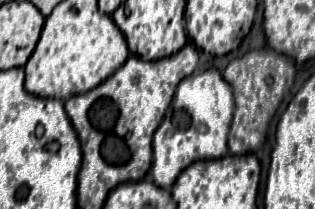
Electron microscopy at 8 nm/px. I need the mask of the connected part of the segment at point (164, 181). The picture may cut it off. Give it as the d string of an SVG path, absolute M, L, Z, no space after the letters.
M216 68L192 74L178 84L176 96L154 134L152 176L160 188L170 190L178 174L196 160L216 160L228 154L226 138L234 114L232 86L220 76Z

